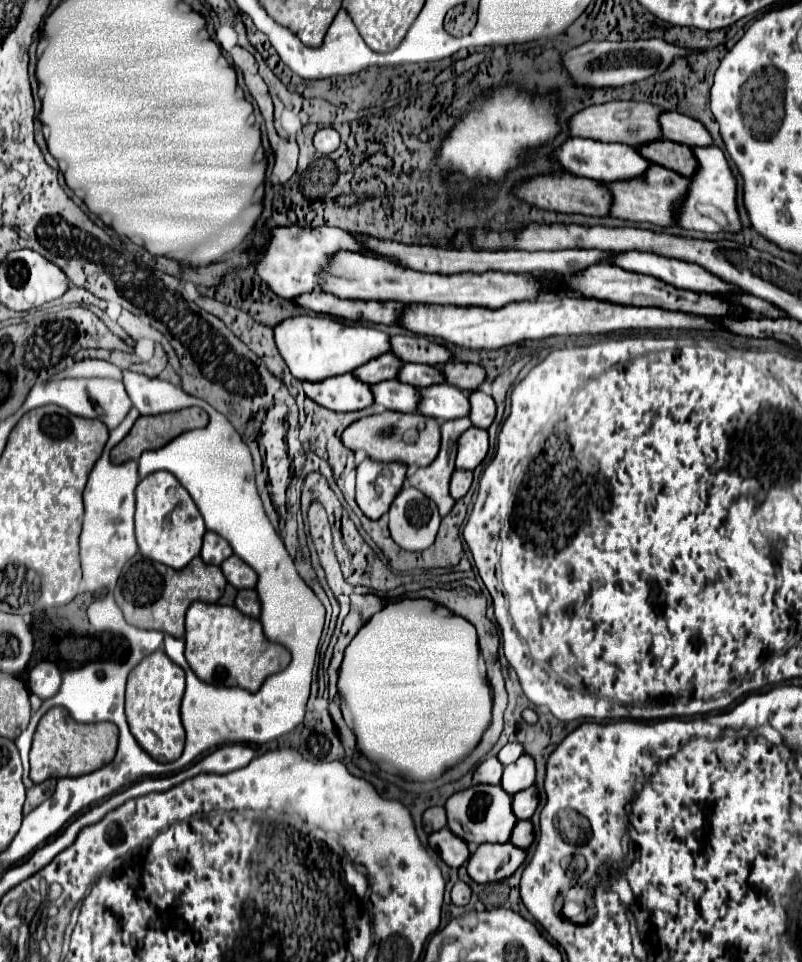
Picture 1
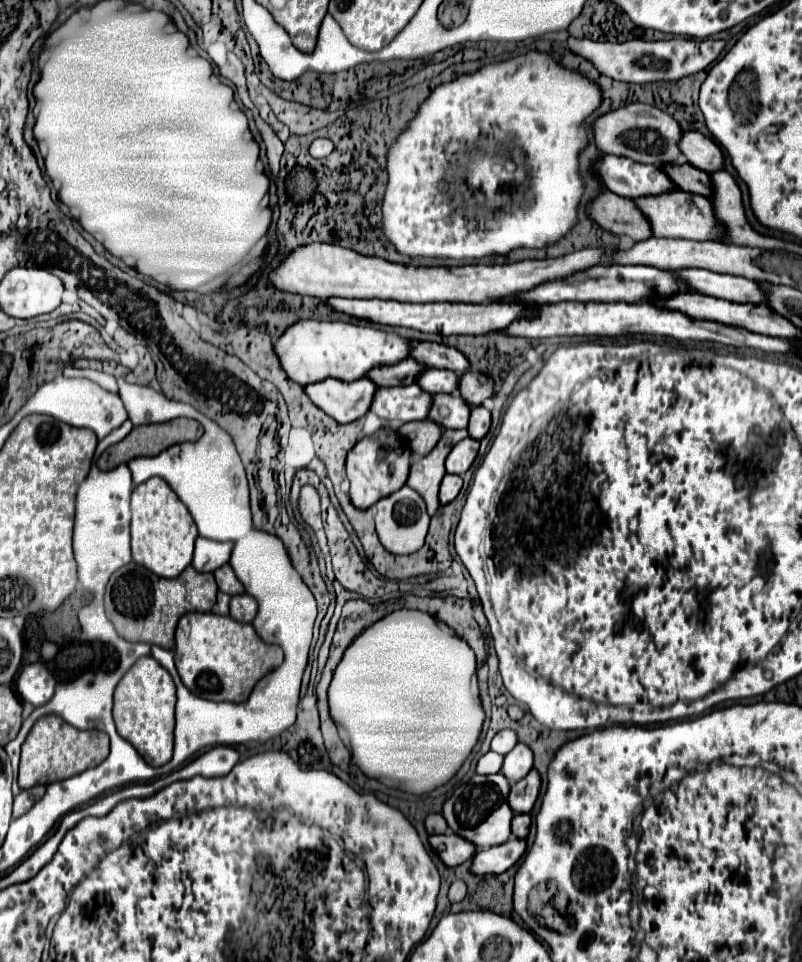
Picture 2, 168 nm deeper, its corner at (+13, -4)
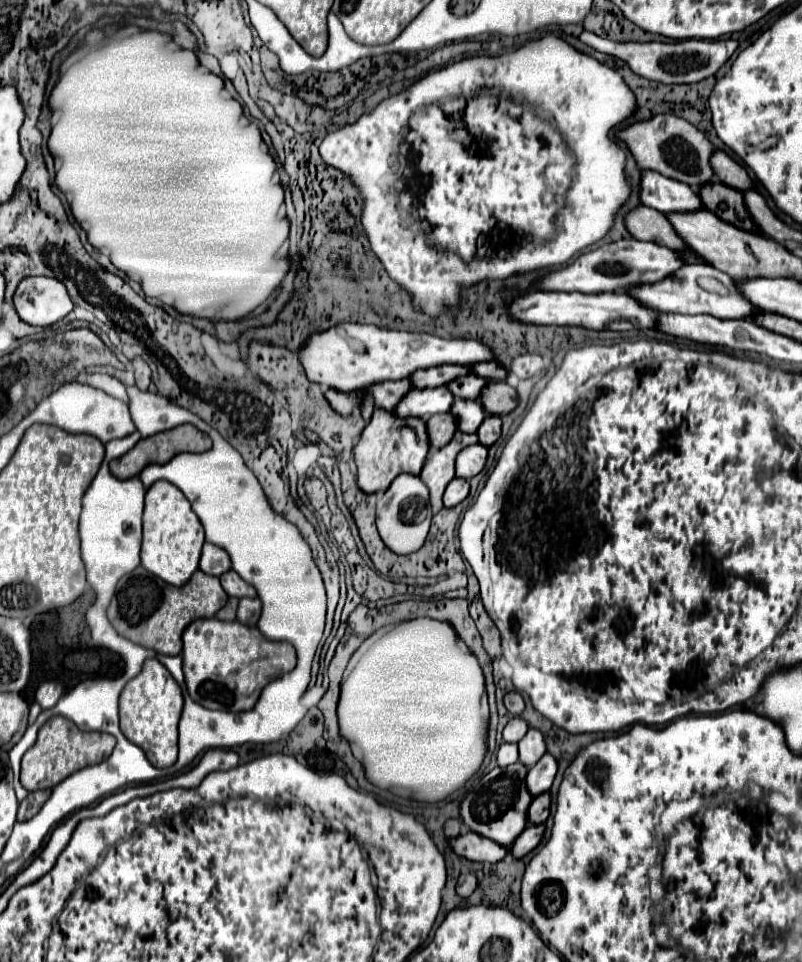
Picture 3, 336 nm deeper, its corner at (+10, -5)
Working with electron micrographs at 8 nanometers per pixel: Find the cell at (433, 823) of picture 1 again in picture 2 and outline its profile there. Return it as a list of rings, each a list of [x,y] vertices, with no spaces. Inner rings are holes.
[[[428,814],[428,818],[424,820],[424,826],[426,826],[428,834],[444,834],[444,832],[448,832],[448,826],[444,824],[442,814]]]

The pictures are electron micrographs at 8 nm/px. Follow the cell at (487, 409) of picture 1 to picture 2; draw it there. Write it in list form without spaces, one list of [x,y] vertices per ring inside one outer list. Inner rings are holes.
[[[474,406],[470,412],[468,432],[474,440],[482,440],[490,430],[490,412],[484,406]]]

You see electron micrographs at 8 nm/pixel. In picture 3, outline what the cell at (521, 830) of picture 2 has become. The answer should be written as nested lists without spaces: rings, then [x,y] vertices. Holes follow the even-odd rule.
[[[545,791],[533,799],[533,803],[529,807],[529,821],[531,823],[545,823],[549,817],[549,807],[551,807],[551,795],[549,795],[549,791]]]

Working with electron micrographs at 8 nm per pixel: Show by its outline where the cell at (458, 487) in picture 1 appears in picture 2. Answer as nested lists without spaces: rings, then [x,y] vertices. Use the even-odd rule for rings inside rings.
[[[446,474],[442,480],[442,486],[440,486],[440,504],[444,506],[444,504],[452,502],[458,496],[460,488],[462,488],[462,478],[456,474]]]

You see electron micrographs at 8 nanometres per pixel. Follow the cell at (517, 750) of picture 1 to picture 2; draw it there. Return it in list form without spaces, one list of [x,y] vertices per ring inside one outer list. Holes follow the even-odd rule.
[[[500,730],[494,738],[492,738],[492,752],[498,752],[498,754],[508,754],[514,746],[516,746],[516,732],[514,730]]]

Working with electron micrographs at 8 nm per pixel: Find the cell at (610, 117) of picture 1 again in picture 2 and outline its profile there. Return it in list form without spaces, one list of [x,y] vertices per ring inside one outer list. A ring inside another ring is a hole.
[[[628,104],[624,108],[610,110],[594,120],[592,132],[596,148],[604,154],[626,156],[634,162],[654,166],[662,166],[668,162],[684,162],[684,156],[680,156],[680,150],[676,148],[676,140],[680,138],[682,128],[670,114],[650,104]]]

